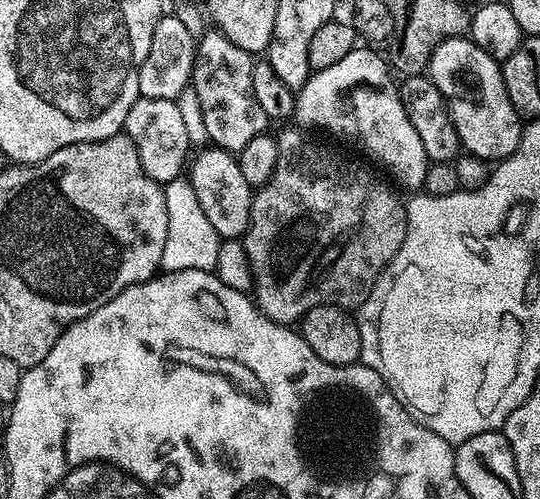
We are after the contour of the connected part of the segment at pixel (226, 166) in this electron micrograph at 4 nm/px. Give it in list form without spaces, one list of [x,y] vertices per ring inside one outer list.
[[[204,147],[198,153],[190,161],[190,180],[206,219],[210,219],[214,231],[218,231],[221,239],[243,238],[250,223],[254,186],[246,183],[239,160],[228,150]]]

